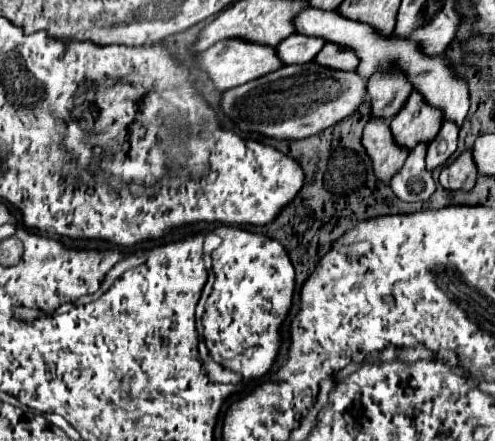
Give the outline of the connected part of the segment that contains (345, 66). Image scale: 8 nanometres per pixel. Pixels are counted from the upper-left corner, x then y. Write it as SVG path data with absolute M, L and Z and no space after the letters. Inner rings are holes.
M324 44L324 48L314 56L314 62L330 70L354 70L356 56L348 48L336 48L334 44Z

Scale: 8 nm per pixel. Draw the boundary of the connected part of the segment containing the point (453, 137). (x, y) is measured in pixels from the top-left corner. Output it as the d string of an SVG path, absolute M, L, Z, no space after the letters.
M442 124L436 140L428 146L426 168L432 172L434 168L442 166L456 152L456 144L458 144L458 128L452 128L452 124Z

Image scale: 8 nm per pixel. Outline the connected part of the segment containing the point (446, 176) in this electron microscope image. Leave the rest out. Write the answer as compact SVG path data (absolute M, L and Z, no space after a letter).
M462 152L460 158L450 164L448 168L442 170L440 174L440 186L444 190L472 190L474 182L476 182L476 168L472 164L472 152Z

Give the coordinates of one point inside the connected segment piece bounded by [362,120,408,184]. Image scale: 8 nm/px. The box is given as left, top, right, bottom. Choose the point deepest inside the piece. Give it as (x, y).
(386, 159)

